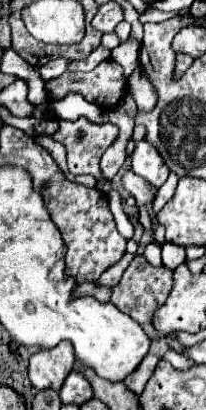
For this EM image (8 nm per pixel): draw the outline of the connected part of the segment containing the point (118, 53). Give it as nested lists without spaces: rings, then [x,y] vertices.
[[[127,39],[125,43],[121,43],[117,49],[111,51],[111,59],[117,61],[123,67],[123,75],[125,79],[131,77],[131,73],[135,71],[135,67],[139,65],[139,43],[135,39]]]

